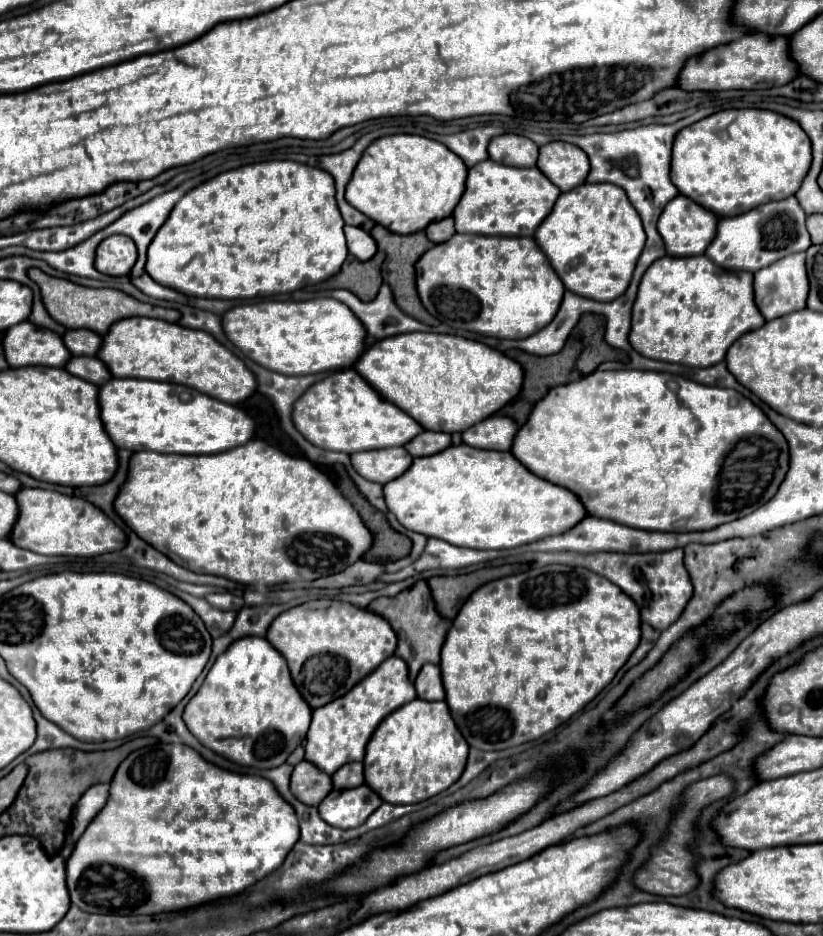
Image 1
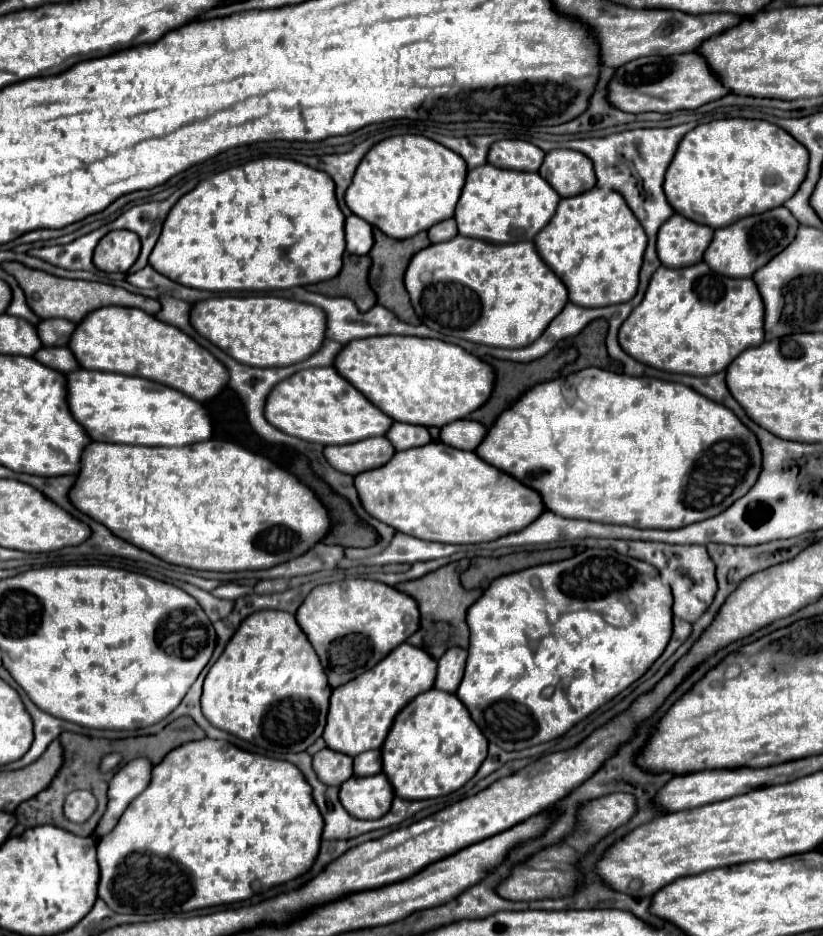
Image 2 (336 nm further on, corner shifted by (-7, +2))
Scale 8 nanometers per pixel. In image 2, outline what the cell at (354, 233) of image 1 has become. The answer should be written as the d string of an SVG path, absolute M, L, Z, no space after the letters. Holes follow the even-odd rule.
M349 215L345 219L345 241L347 251L353 255L367 255L373 247L373 233L371 225L357 215Z

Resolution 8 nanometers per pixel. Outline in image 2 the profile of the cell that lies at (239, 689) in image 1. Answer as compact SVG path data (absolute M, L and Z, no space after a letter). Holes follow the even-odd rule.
M265 609L239 625L221 657L209 669L201 707L203 715L223 731L277 753L305 751L323 735L331 687L319 657L301 631L295 615Z

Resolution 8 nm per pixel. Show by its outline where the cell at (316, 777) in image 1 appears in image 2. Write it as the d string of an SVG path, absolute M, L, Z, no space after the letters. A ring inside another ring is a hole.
M321 749L313 757L313 769L325 785L341 785L353 775L353 759L333 749Z

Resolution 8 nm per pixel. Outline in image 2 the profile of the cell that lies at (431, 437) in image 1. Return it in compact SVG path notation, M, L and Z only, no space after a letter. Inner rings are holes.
M393 423L385 435L397 451L421 447L421 445L427 445L431 441L431 435L425 427L411 425L411 423Z

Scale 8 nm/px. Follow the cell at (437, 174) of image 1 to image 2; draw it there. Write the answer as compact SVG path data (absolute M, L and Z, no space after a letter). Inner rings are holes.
M395 135L367 151L345 193L345 203L353 215L381 229L387 237L409 239L453 217L465 175L467 165L455 151L423 135Z

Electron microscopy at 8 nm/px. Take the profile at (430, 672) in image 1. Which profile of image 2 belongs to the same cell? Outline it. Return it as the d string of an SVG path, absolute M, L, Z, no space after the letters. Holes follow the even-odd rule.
M459 647L447 649L447 653L439 659L435 689L455 693L461 679L463 679L465 661L467 661L467 651L465 649L459 649Z

